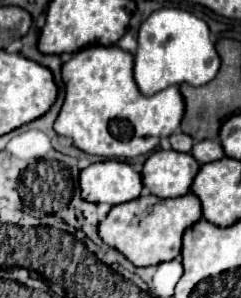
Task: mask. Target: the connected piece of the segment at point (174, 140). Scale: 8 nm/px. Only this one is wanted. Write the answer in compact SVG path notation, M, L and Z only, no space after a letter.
M175 131L175 133L171 133L171 135L167 137L167 141L169 141L171 149L175 149L175 151L181 151L181 153L187 153L187 151L191 149L191 145L193 145L193 139L191 139L189 135L181 133L181 131Z

